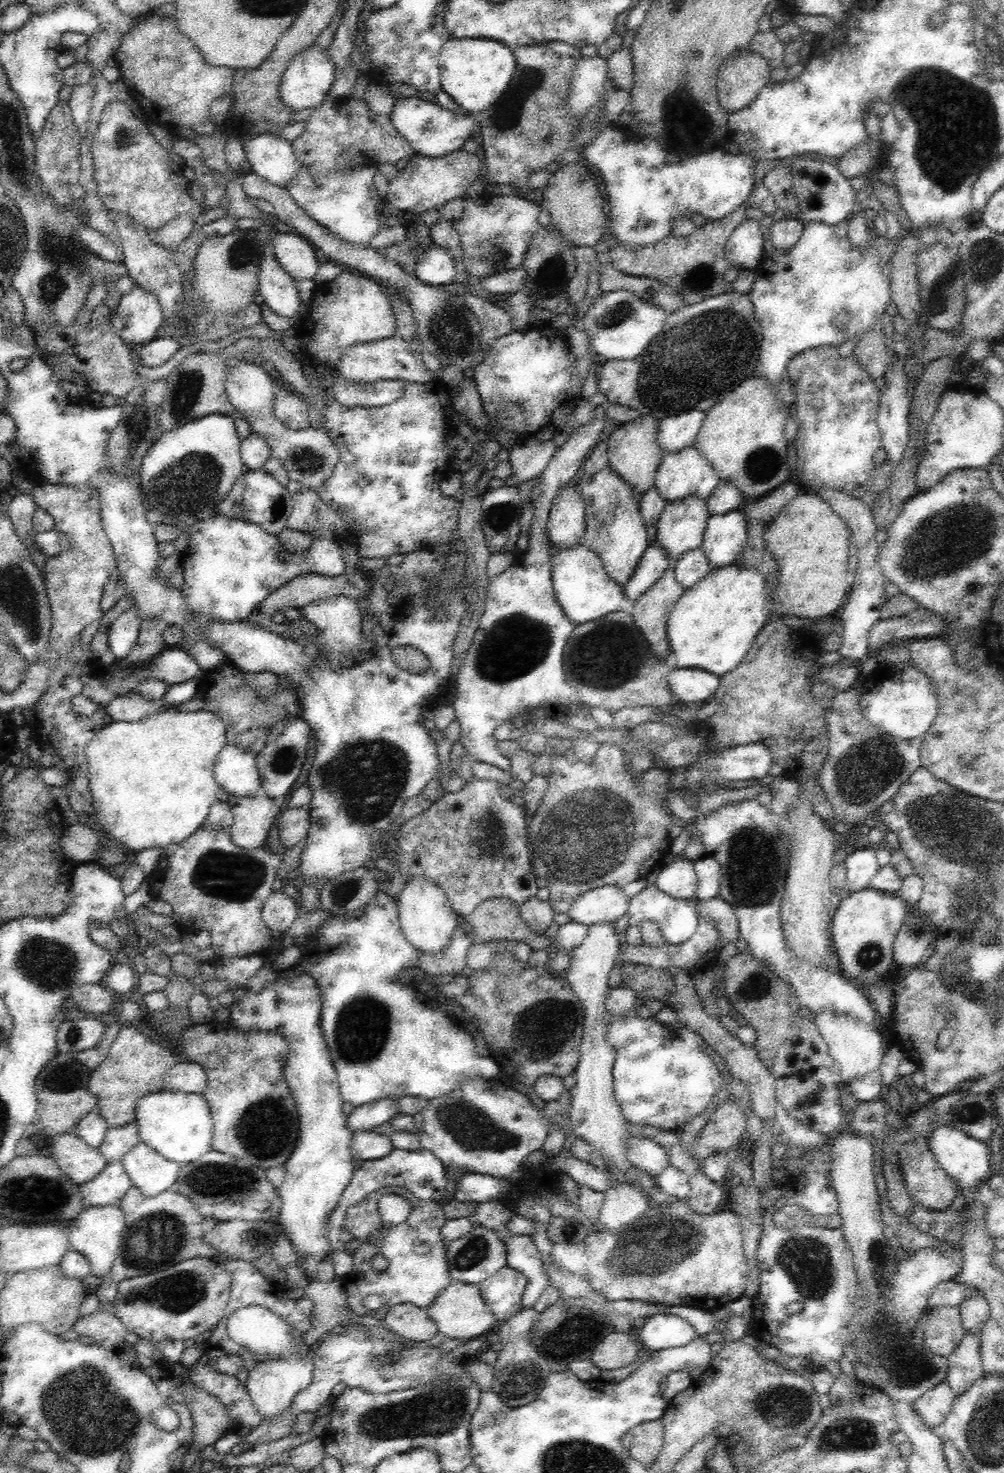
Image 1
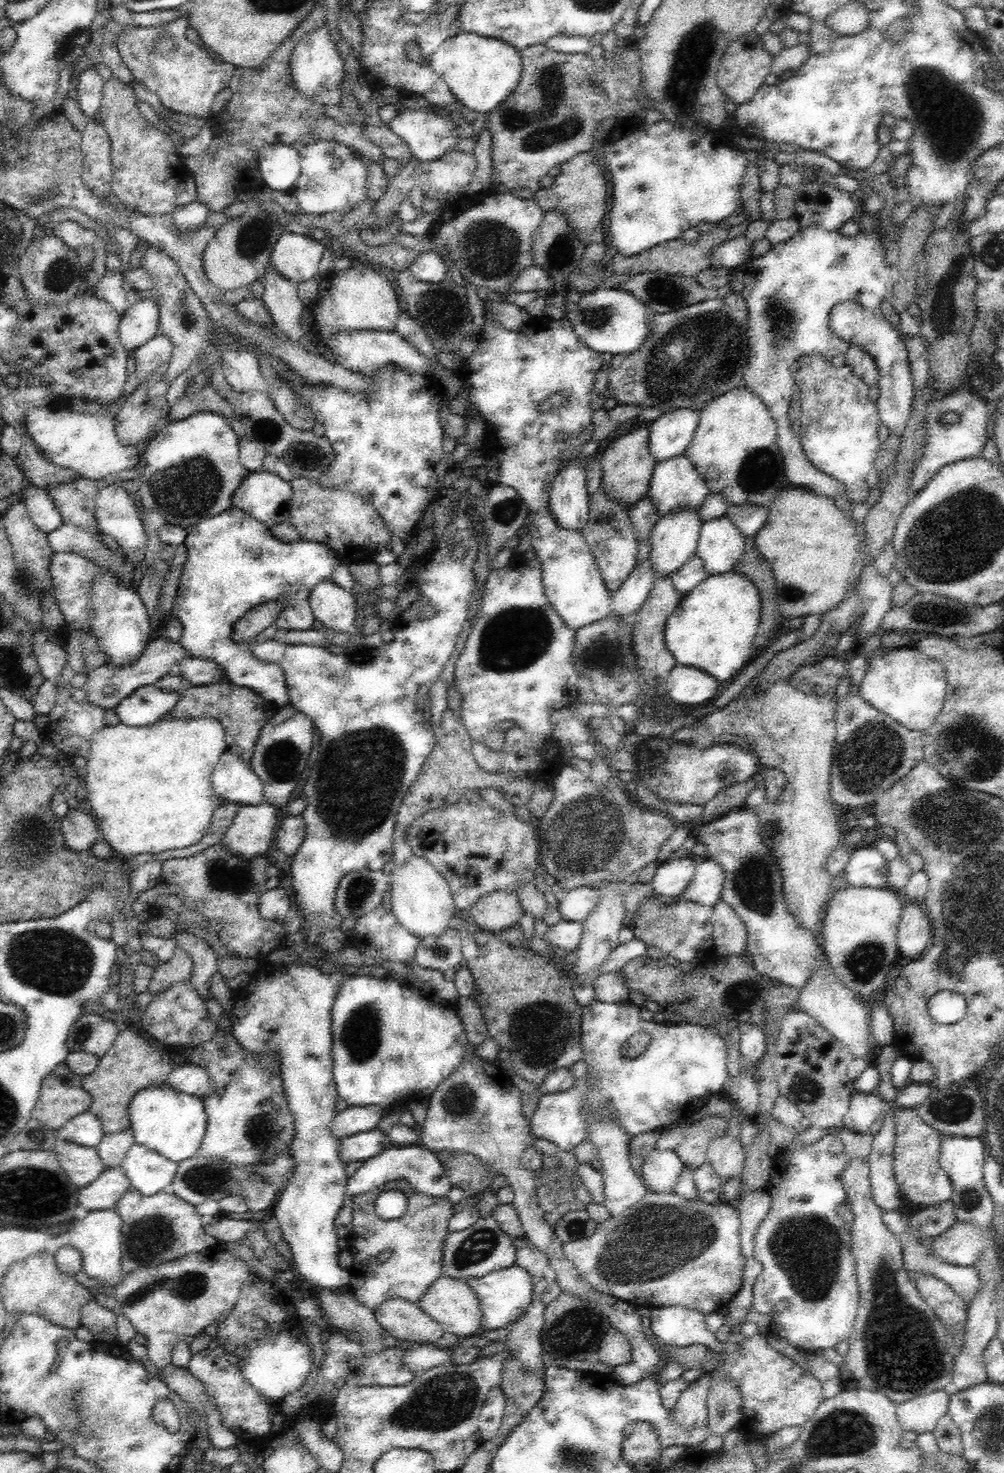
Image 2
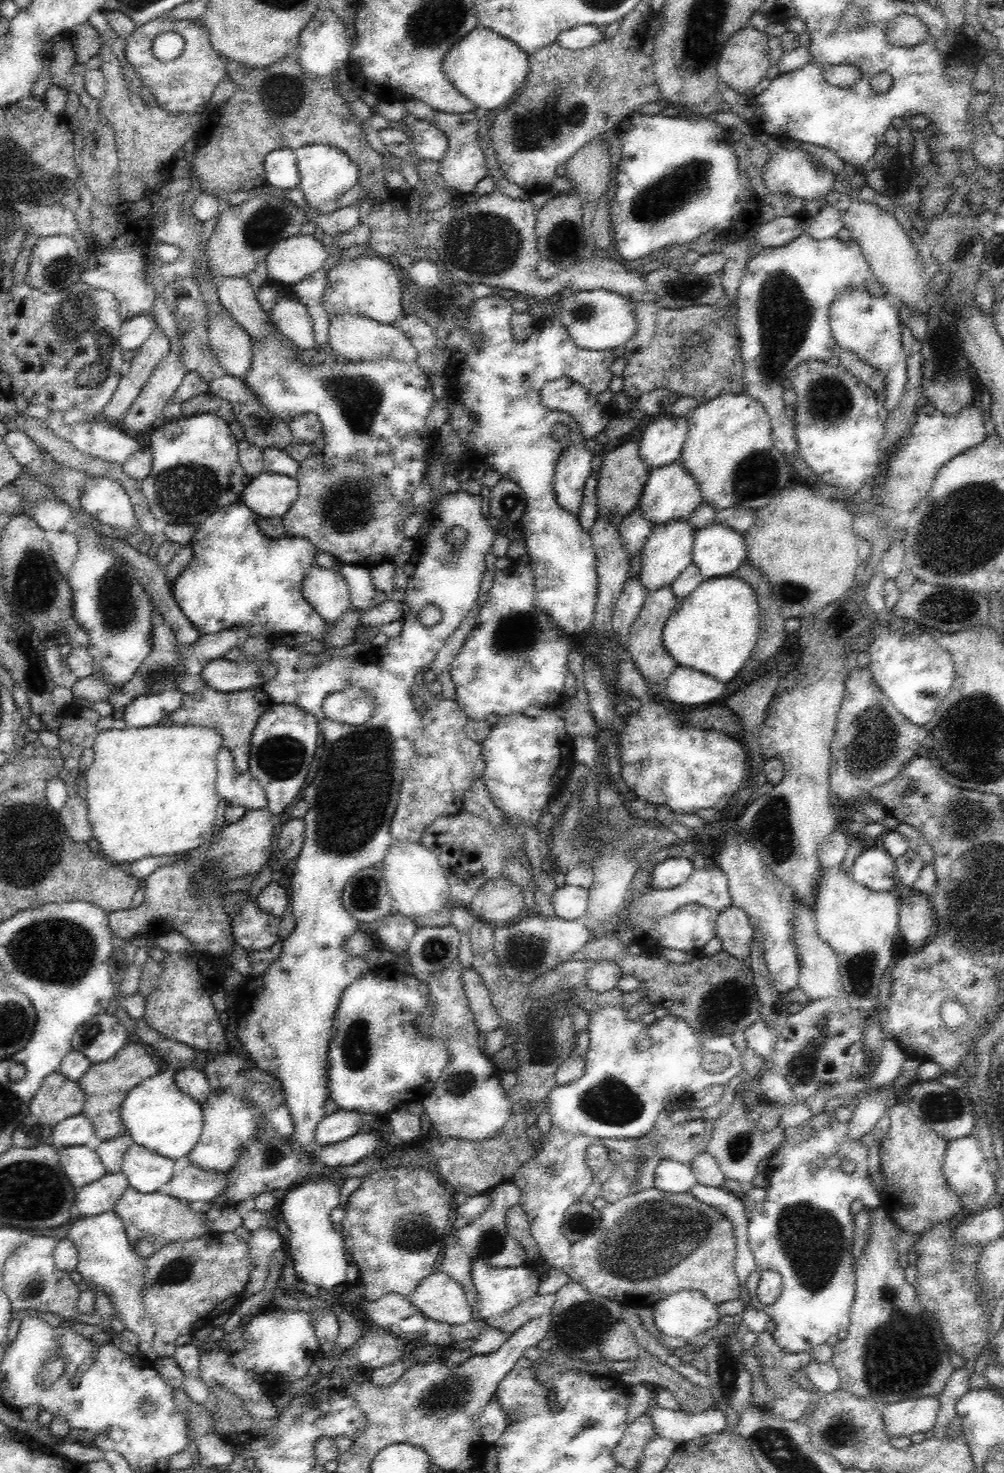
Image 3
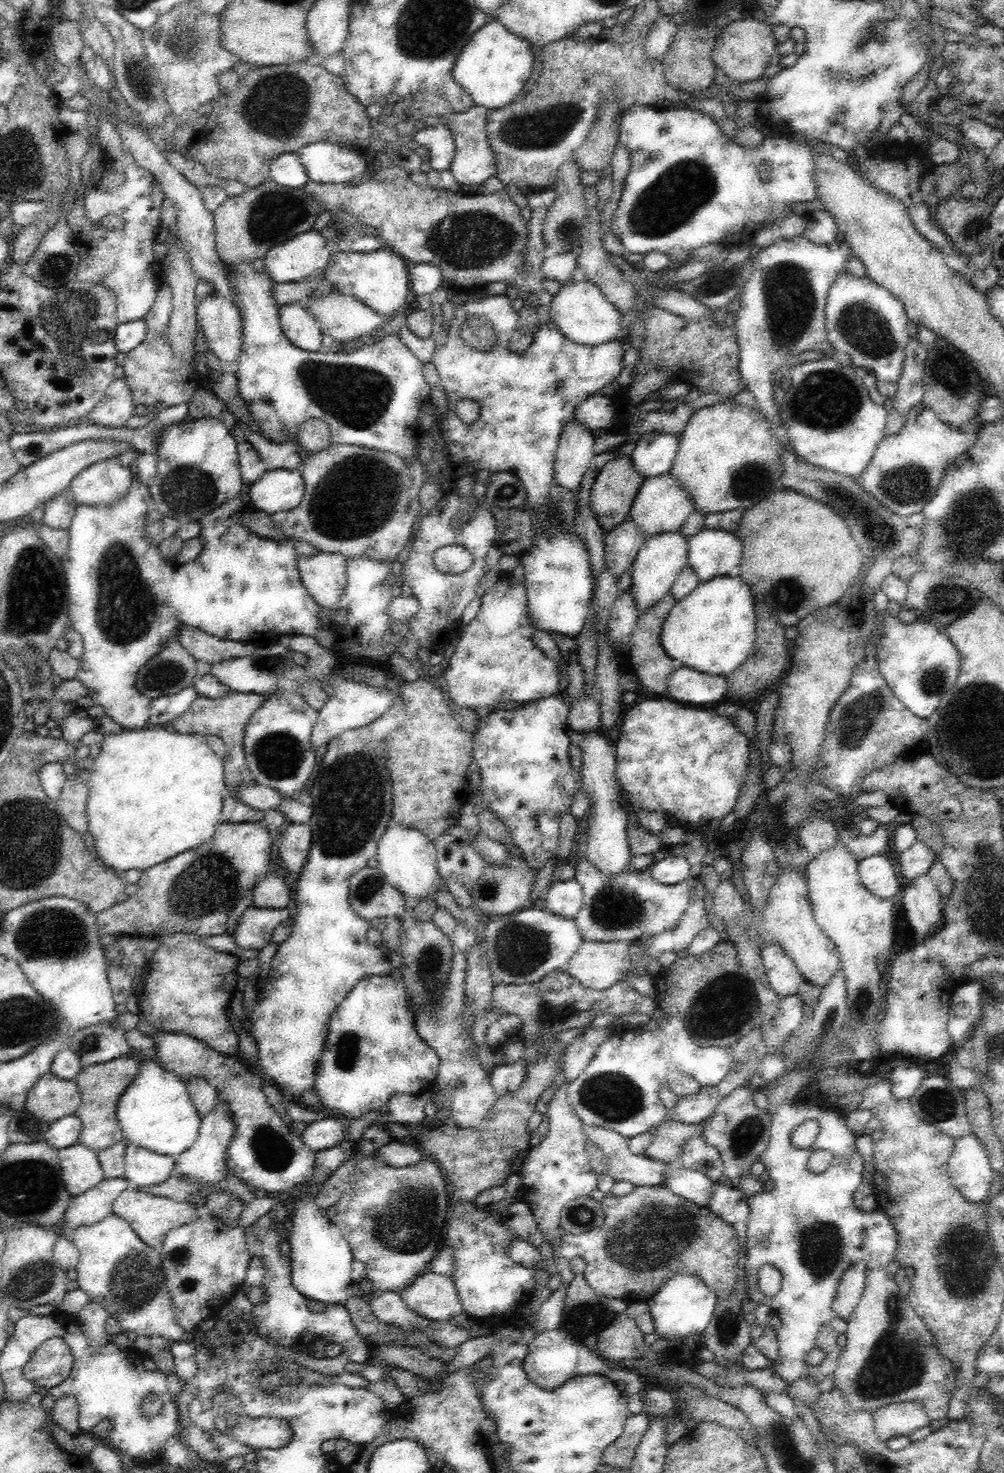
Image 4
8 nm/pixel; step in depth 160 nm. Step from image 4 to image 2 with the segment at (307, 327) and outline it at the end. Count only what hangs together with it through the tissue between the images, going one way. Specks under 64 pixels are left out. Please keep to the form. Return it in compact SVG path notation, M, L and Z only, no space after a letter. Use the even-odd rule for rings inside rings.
M273 268L265 272L262 279L265 285L261 299L273 319L273 324L290 340L299 341L302 338L300 323L304 305L298 297L297 284L282 277Z

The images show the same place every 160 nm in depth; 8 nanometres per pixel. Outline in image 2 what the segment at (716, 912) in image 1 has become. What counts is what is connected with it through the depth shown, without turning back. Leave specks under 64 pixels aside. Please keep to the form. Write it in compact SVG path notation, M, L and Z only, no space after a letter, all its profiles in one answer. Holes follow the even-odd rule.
M722 900L712 907L713 954L723 957L746 954L747 928L744 921Z

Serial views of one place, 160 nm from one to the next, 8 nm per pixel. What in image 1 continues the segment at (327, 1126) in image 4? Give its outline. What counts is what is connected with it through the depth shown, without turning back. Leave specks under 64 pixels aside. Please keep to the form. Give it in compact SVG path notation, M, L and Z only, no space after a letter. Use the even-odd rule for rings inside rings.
M396 1098L375 1100L371 1103L356 1106L354 1112L347 1116L348 1127L353 1133L371 1131L372 1128L389 1122L398 1113L398 1101Z

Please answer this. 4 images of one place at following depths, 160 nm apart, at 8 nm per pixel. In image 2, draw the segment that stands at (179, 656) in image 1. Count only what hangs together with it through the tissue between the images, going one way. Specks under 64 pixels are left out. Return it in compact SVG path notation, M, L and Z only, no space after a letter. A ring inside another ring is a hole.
M186 658L182 660L178 668L179 675L187 681L187 684L204 686L220 682L225 672L218 663L211 659Z

